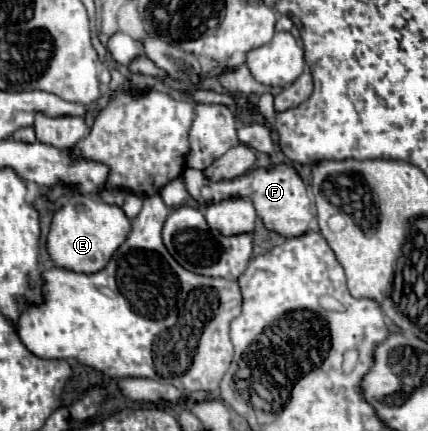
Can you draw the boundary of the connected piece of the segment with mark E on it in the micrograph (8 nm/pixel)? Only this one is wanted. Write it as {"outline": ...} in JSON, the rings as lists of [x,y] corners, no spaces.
{"outline":[[[72,194],[68,202],[54,214],[50,232],[46,238],[46,250],[52,262],[60,268],[92,274],[102,270],[116,248],[126,240],[130,232],[130,220],[116,204],[106,204],[90,194]]]}

